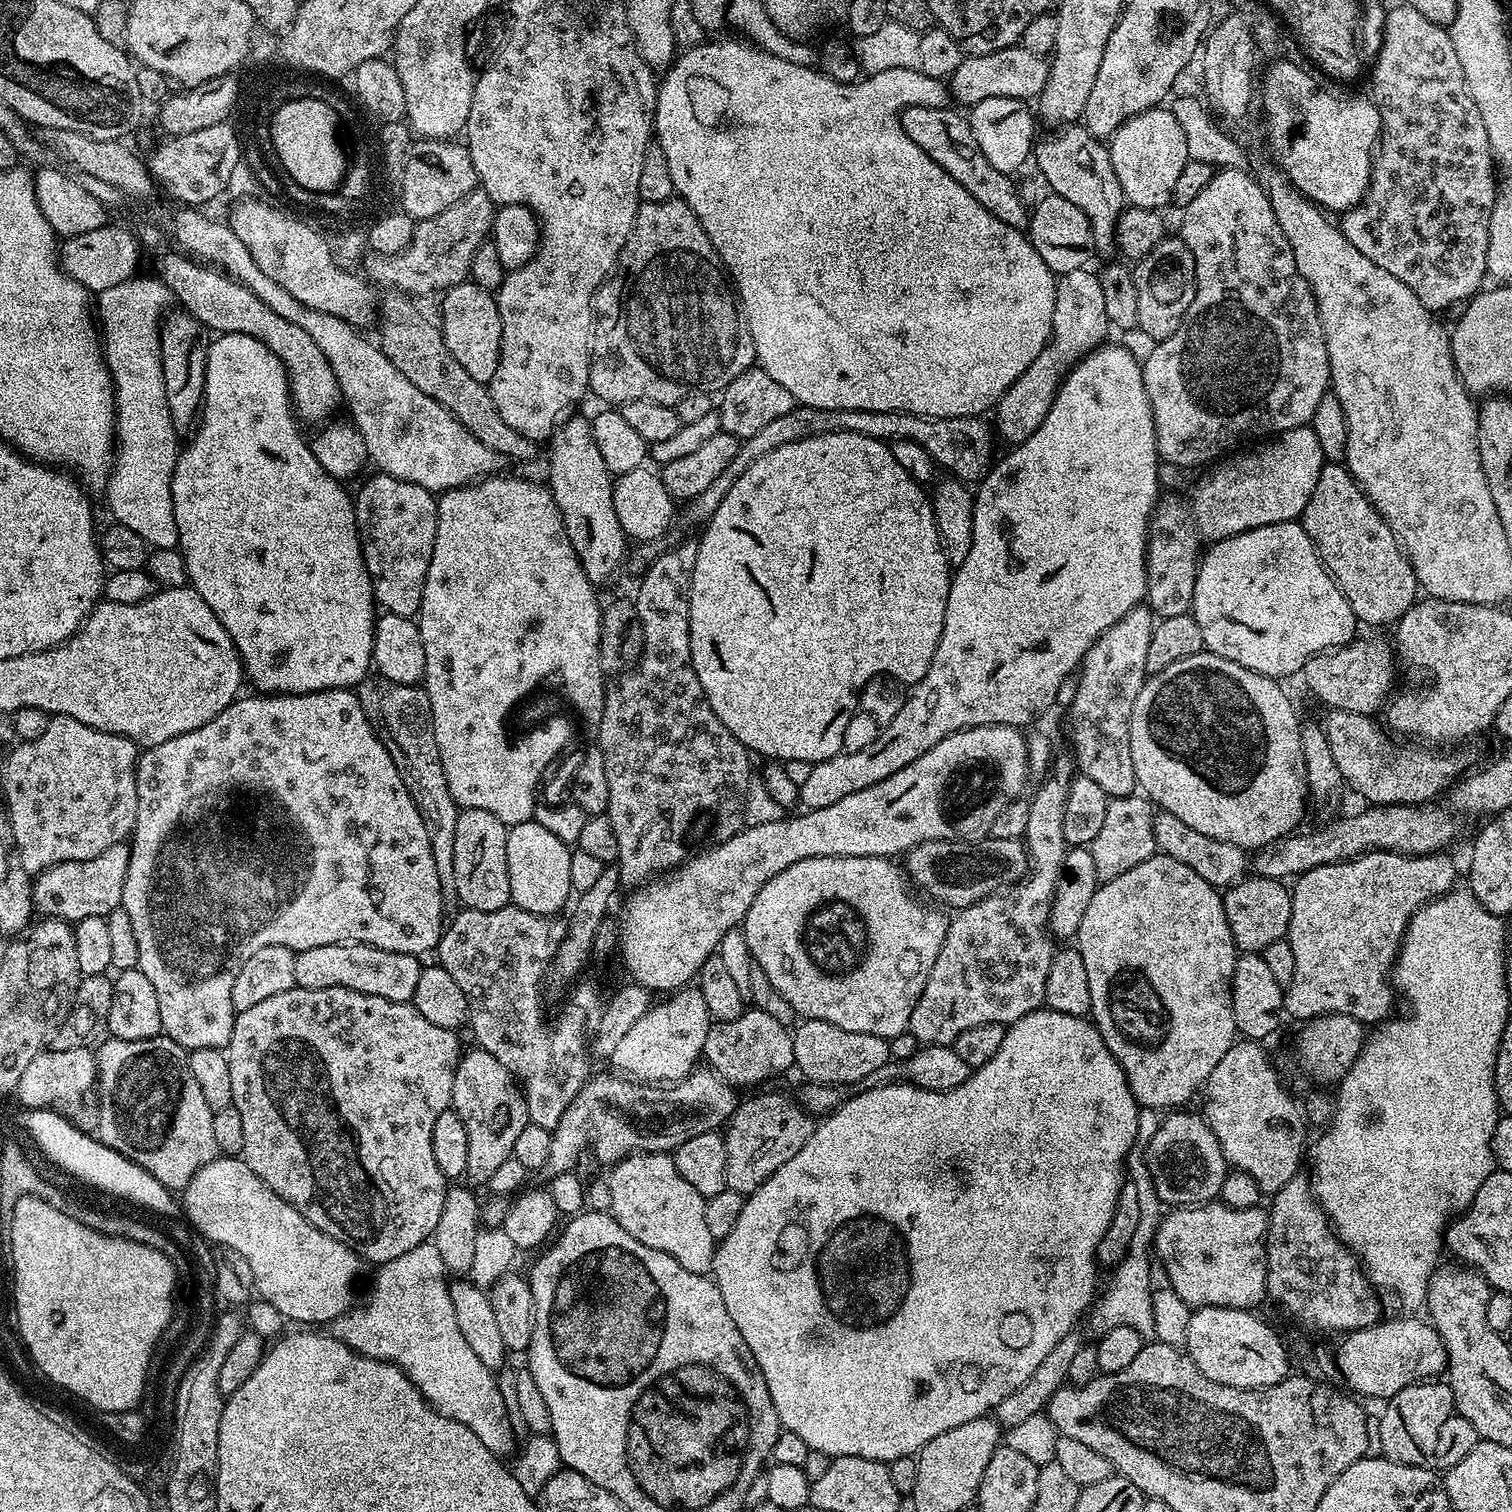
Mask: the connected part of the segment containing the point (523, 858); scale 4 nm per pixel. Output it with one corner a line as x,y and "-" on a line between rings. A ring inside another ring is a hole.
535,818
511,825
506,838
506,866
510,874
512,904
535,916
555,917
556,911
564,903
567,905
573,895
570,882
571,857
569,845
558,842
550,830
538,826

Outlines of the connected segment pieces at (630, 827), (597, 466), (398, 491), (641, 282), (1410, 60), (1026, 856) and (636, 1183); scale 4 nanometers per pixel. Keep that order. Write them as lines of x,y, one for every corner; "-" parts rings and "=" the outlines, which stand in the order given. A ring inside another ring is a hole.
695,539
684,540
677,548
672,548
669,552
664,552
648,568
648,573
640,580
640,589
634,595
636,613
640,619
640,625
644,628
644,652
640,655
640,661
634,665
634,670
629,670
623,674
617,675
616,680
607,685
604,689
604,705
602,714
598,721
596,736
598,747
602,750
604,761
606,762
606,786
610,790
608,799
607,815
610,818
610,826
614,826
614,835
618,837
618,854
620,859
618,867
623,883
625,885
635,885
637,882
647,881
657,874
672,871
679,867
691,856
696,855
705,846
715,846
726,842
734,834
738,834
745,827
744,821
744,803
748,800
748,779
752,776
752,764
750,753
744,747
730,730
714,714
706,694
702,690
702,682
698,682
698,674
692,665
692,655
690,654
690,614
688,613
688,591
690,582
694,574
694,558
698,558
698,543
=
569,415
547,441
546,487
562,514
570,546
574,546
574,554
578,554
582,570
586,570
586,578
590,578
594,586
601,586
623,566
629,541
620,528
618,514
614,510
614,477
610,470
606,470
606,462
594,443
592,421
576,415
=
380,472
375,474
360,488
360,493
355,493
354,507
356,509
356,529
360,535
360,549
364,555
366,562
366,570
370,574
370,582
372,583
372,593
376,599
377,605
384,612
390,614
398,614
399,616
419,617
420,607
422,606
422,590
426,586
426,574
430,570
430,558
434,554
434,538
438,530
438,510
436,509
437,497
430,490
426,490
422,486
418,486
414,482
404,482
402,478
394,478
390,474
=
671,198
666,201
641,203
636,211
636,221
632,227
630,238
626,246
620,251
620,258
616,262
616,267
611,276
605,279
599,290
596,292
594,301
594,327
592,329
592,361
588,371
588,387
591,395
597,396
600,400
605,400
605,405
619,406
626,402
638,402
639,400
649,400
659,404
675,404
686,394
691,392
711,392
719,393
738,374
742,374
748,368
757,363
756,351
754,350
754,338
750,334
748,324
744,321
742,309
738,303
738,297
730,283
730,277
724,267
722,258
714,250
706,230
702,230
702,222
690,210
690,206
685,200
=
1400,2
1397,8
1392,6
1387,9
1381,50
1372,65
1374,66
1370,100
1376,105
1380,115
1379,148
1372,158
1372,177
1368,183
1368,192
1360,199
1359,204
1355,204
1339,217
1338,227
1346,242
1350,242
1350,246
1355,246
1361,254
1366,254
1366,258
1370,258
1374,266
1382,266
1382,270
1394,274
1398,282
1406,282
1406,286
1410,286
1410,290
1418,294
1418,298
1427,308
1440,314
1443,313
1443,308
1452,308
1455,304
1460,306
1471,300
1481,290
1484,284
1482,282
1488,276
1490,218
1498,195
1498,176
1494,171
1494,157
1490,138
1486,134
1486,122
1482,122
1482,114
1478,114
1478,106
1466,86
1466,74
1462,74
1462,62
1458,62
1458,54
1454,51
1454,42
1450,38
1448,28
1443,24
1430,22
1430,18
1418,14
1418,10
1414,10
1408,3
=
985,838
974,844
957,840
931,840
914,846
903,860
907,879
933,896
937,905
949,904
952,910
968,908
982,898
993,896
1009,884
1024,879
1030,868
1030,853
1025,841
1010,838
=
637,1152
616,1161
609,1172
612,1173
607,1173
606,1179
610,1186
610,1215
619,1222
622,1230
626,1230
626,1234
630,1234
630,1238
638,1238
638,1242
642,1242
642,1246
650,1246
650,1250
670,1254
694,1274
703,1276
711,1273
718,1241
706,1226
706,1197
698,1194
698,1190
678,1174
669,1153

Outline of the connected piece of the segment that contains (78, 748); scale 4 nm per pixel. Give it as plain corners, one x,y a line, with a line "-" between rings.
52,716
43,734
33,740
17,743
12,749
14,749
13,752
9,754
8,761
4,764
4,800
8,803
9,820
7,823
11,829
11,843
14,845
15,855
16,852
20,855
18,863
29,874
43,872
44,869
54,866
58,862
98,858
98,854
102,854
102,850
110,850
110,846
125,843
131,837
136,827
136,815
138,814
138,790
136,789
138,746
133,740
118,734
94,730
94,726
86,726
86,722
78,722
78,718

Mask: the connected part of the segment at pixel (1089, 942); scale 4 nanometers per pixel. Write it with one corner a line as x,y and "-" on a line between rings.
1151,856
1146,862
1142,862
1142,866
1134,866
1134,870
1126,870
1126,874
1118,874
1118,878
1103,881
1097,887
1094,898
1090,898
1090,906
1086,906
1086,914
1082,914
1082,926
1078,926
1074,944
1080,949
1082,962
1086,965
1086,978
1090,982
1091,1019
1102,1034
1110,1054
1114,1054
1118,1066
1122,1066
1137,1105
1141,1109
1157,1110
1176,1110
1187,1105
1184,1103
1195,1092
1197,1095
1204,1088
1214,1066
1218,1065
1238,1040
1232,1005
1232,979
1238,949
1226,922
1221,893
1210,882
1206,882
1206,878
1198,878
1198,874
1190,870
1190,866
1182,866
1182,862
1174,862
1174,858
1169,856

